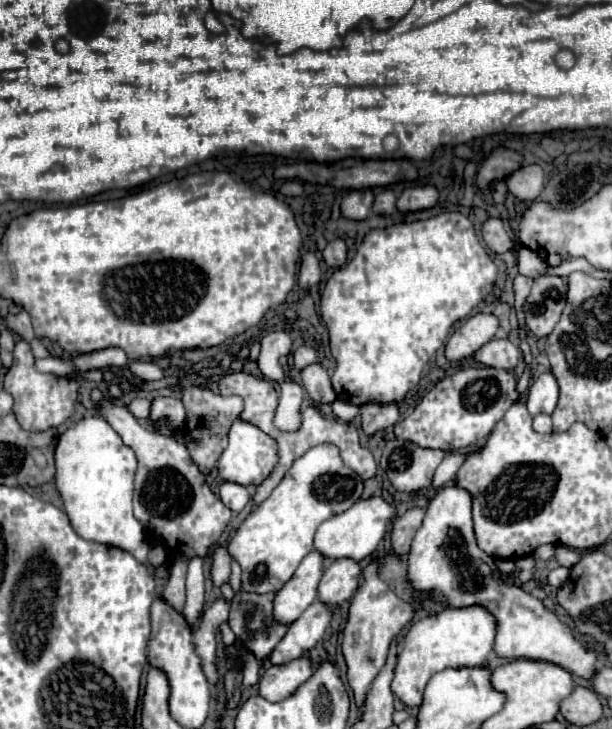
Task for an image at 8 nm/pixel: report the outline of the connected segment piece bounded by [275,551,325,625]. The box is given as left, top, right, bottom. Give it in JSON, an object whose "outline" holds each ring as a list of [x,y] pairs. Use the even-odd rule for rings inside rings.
{"outline":[[[311,551],[297,567],[295,575],[275,595],[275,619],[291,625],[315,599],[317,587],[323,577],[325,555]]]}

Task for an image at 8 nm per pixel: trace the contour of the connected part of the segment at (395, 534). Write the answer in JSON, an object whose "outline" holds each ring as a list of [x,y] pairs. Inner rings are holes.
{"outline":[[[413,507],[409,509],[403,517],[397,517],[393,523],[393,531],[391,531],[391,545],[393,545],[393,553],[395,555],[407,555],[411,549],[411,541],[417,533],[417,529],[421,527],[425,509],[421,507]]]}

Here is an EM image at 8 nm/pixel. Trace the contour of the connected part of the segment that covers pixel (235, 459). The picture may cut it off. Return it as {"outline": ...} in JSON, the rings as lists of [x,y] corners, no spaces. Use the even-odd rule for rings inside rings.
{"outline":[[[237,419],[229,429],[229,445],[219,457],[219,475],[225,481],[243,483],[243,485],[259,485],[275,465],[275,441],[259,431],[255,425]]]}

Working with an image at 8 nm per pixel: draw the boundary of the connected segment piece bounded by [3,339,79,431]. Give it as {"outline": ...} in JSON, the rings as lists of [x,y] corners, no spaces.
{"outline":[[[25,339],[17,341],[17,345],[15,345],[13,365],[5,373],[3,387],[7,393],[13,395],[13,399],[15,399],[13,413],[17,415],[21,427],[27,431],[45,431],[51,427],[59,427],[73,413],[77,393],[79,393],[77,379],[59,377],[59,375],[51,375],[51,373],[39,373],[35,369],[35,357],[31,353],[31,345]]]}

